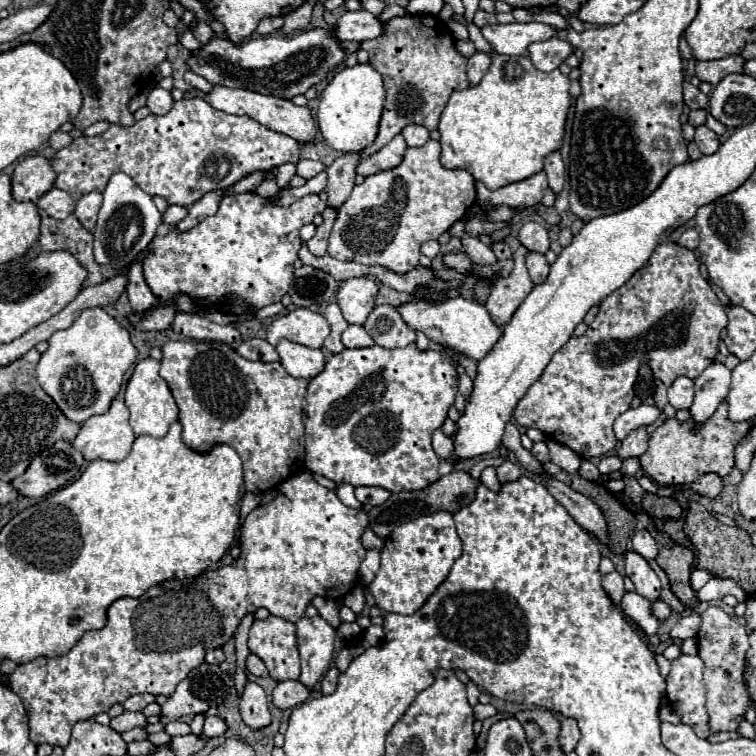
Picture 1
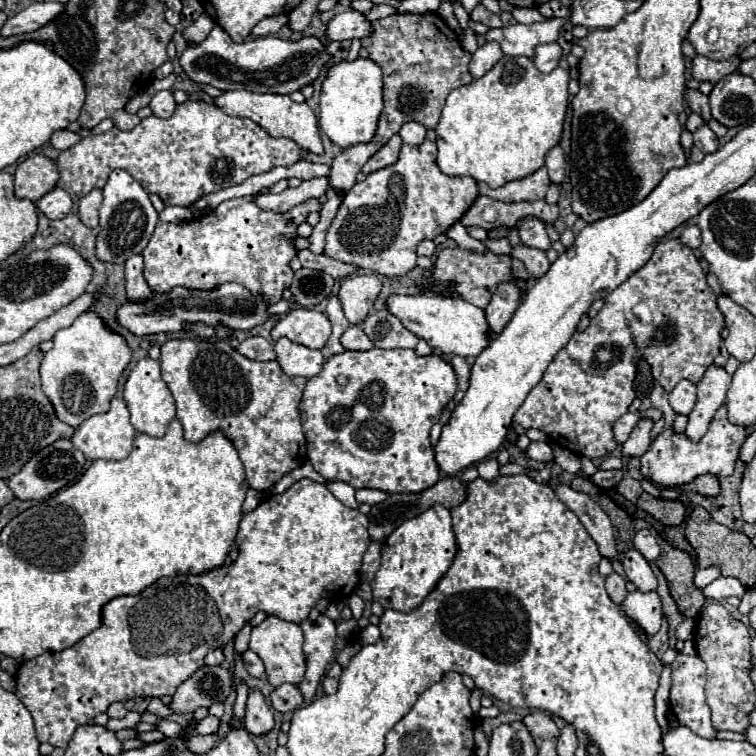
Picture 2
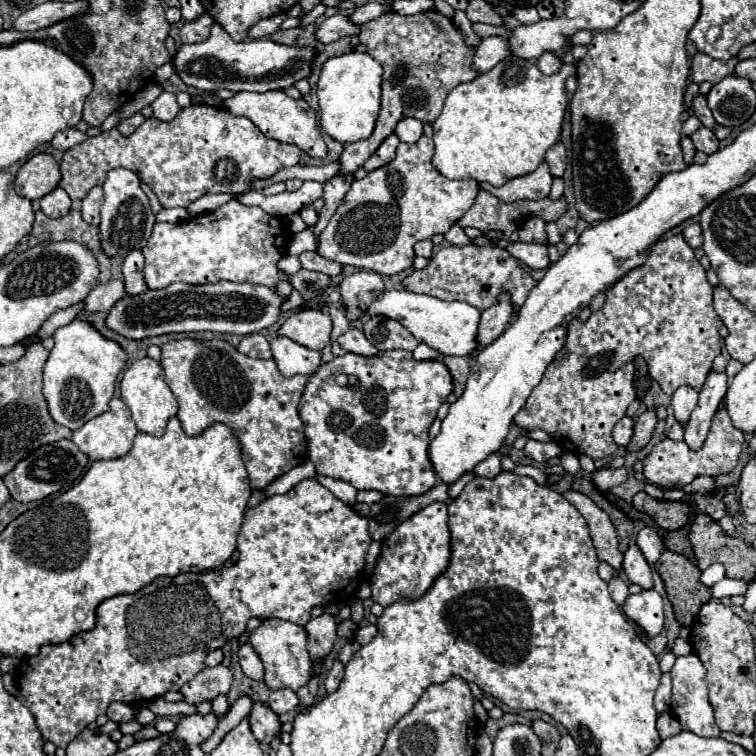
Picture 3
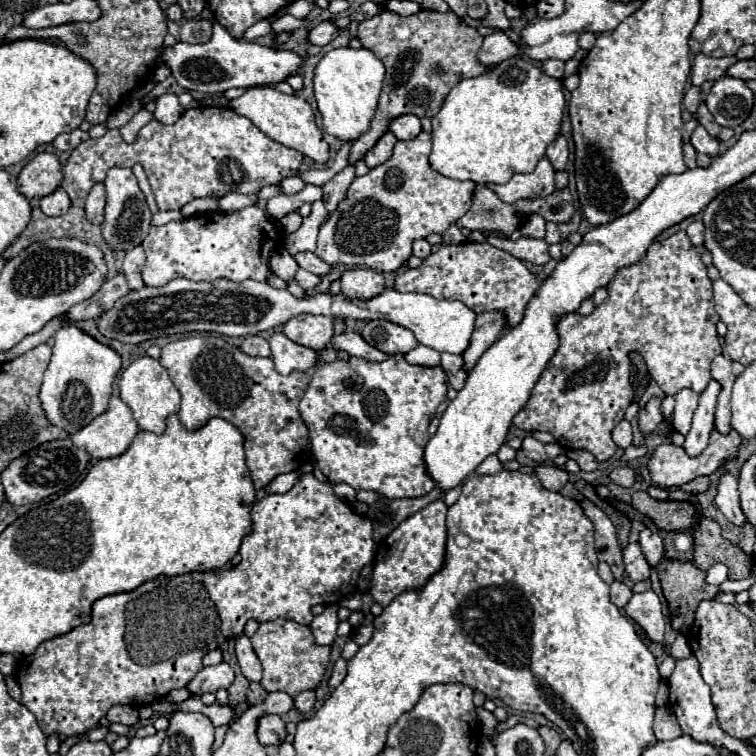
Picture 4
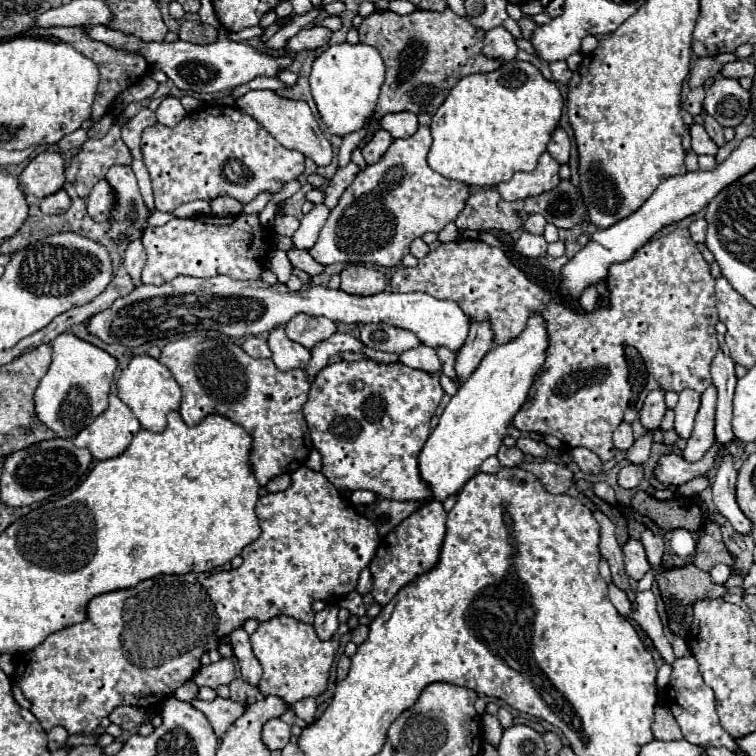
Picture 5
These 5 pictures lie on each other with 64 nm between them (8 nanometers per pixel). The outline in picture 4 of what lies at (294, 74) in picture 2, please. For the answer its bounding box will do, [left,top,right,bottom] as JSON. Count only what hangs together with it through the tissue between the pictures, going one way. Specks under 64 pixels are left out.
[162,24,302,94]

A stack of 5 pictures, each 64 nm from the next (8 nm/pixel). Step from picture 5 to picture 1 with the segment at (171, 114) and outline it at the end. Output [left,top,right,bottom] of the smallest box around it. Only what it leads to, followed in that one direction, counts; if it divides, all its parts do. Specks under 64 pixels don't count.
[146,86,174,114]

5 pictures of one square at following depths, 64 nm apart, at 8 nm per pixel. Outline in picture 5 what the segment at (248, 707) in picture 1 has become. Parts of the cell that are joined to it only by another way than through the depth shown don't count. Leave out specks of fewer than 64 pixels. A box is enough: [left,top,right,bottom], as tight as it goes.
[262,718,290,750]

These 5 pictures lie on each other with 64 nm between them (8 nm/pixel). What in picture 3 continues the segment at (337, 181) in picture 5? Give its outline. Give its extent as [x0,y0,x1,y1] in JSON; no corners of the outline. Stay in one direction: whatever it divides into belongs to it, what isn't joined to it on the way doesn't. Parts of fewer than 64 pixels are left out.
[314,176,352,244]

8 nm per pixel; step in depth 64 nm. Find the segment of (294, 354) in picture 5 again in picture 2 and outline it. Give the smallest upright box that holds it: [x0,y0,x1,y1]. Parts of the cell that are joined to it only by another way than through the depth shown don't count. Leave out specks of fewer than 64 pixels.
[274,338,324,378]

